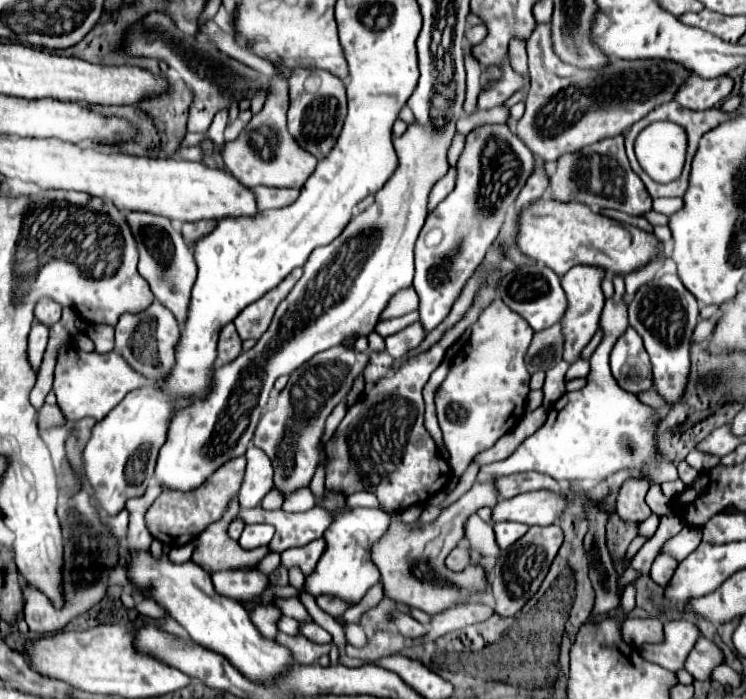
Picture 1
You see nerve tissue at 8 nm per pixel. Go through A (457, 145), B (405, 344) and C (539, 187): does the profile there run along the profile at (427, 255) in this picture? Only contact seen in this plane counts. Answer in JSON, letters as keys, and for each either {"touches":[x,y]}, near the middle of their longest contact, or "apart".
{"A":{"touches":[461,151]},"B":{"touches":[423,326]},"C":{"touches":[524,185]}}

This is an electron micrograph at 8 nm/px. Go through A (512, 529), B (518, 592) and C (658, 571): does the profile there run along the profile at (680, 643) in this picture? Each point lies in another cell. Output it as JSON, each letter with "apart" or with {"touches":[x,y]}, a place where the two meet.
{"A":"apart","B":"apart","C":"apart"}

